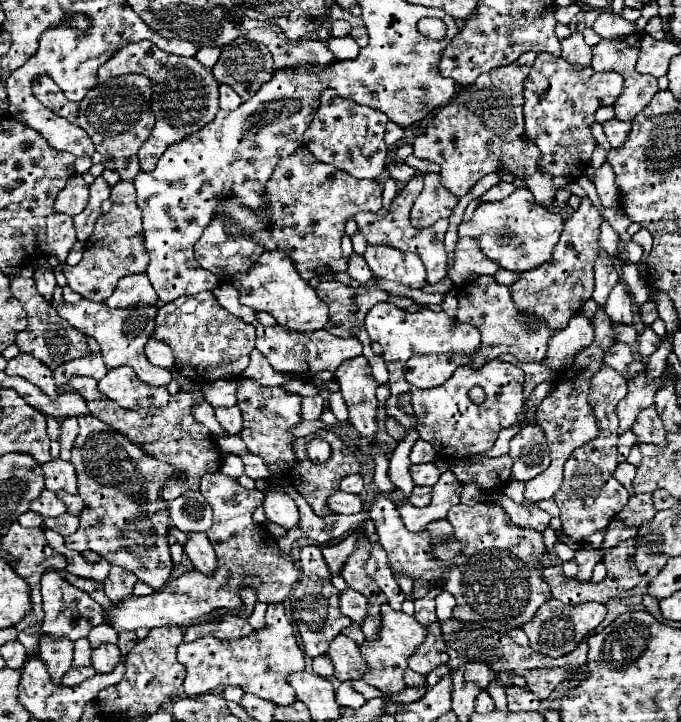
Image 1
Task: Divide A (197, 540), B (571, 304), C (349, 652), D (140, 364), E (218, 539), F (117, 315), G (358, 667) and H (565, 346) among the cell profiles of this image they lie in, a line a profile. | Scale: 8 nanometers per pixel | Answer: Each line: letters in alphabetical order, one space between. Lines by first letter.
A
B
C G
D F
E
H

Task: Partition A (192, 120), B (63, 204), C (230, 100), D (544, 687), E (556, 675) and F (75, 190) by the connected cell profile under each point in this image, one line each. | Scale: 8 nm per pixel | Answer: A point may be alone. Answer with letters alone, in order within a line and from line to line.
A
B F
C
D E

